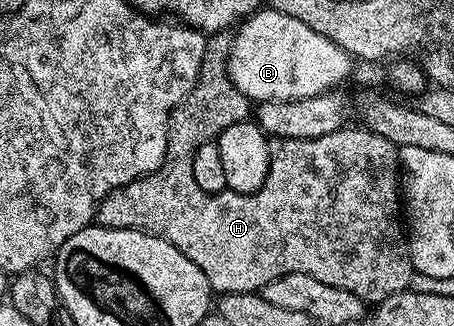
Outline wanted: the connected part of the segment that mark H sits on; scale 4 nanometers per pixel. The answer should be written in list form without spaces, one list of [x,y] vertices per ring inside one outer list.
[[[227,31],[212,33],[207,37],[205,59],[201,63],[197,83],[193,87],[193,91],[187,96],[186,103],[180,105],[177,109],[171,110],[171,122],[167,128],[167,154],[161,163],[161,167],[157,171],[153,171],[144,177],[138,177],[136,181],[130,181],[120,189],[115,189],[112,193],[107,194],[106,199],[99,204],[99,209],[95,213],[95,221],[104,225],[106,229],[140,229],[142,233],[151,233],[154,237],[163,237],[173,247],[177,247],[177,251],[181,251],[181,255],[185,255],[190,261],[197,263],[197,267],[201,267],[201,271],[205,275],[207,282],[211,284],[212,290],[219,295],[224,293],[259,293],[265,287],[265,283],[273,283],[273,279],[290,273],[313,275],[313,279],[321,279],[321,283],[325,283],[329,287],[349,291],[353,295],[360,297],[365,303],[378,303],[389,295],[404,292],[408,288],[413,270],[411,268],[409,241],[405,236],[404,222],[401,220],[399,149],[398,146],[389,143],[383,136],[379,136],[363,127],[360,127],[360,129],[344,127],[338,129],[337,132],[331,132],[329,135],[323,135],[318,139],[305,139],[299,140],[297,143],[291,143],[291,149],[270,151],[270,165],[265,183],[257,192],[253,193],[239,193],[228,189],[219,193],[211,193],[201,191],[201,187],[197,187],[197,183],[193,183],[193,155],[196,147],[215,141],[230,125],[248,120],[253,113],[251,98],[241,95],[237,91],[235,84],[229,79],[227,60],[231,54],[231,38],[232,34]]]

